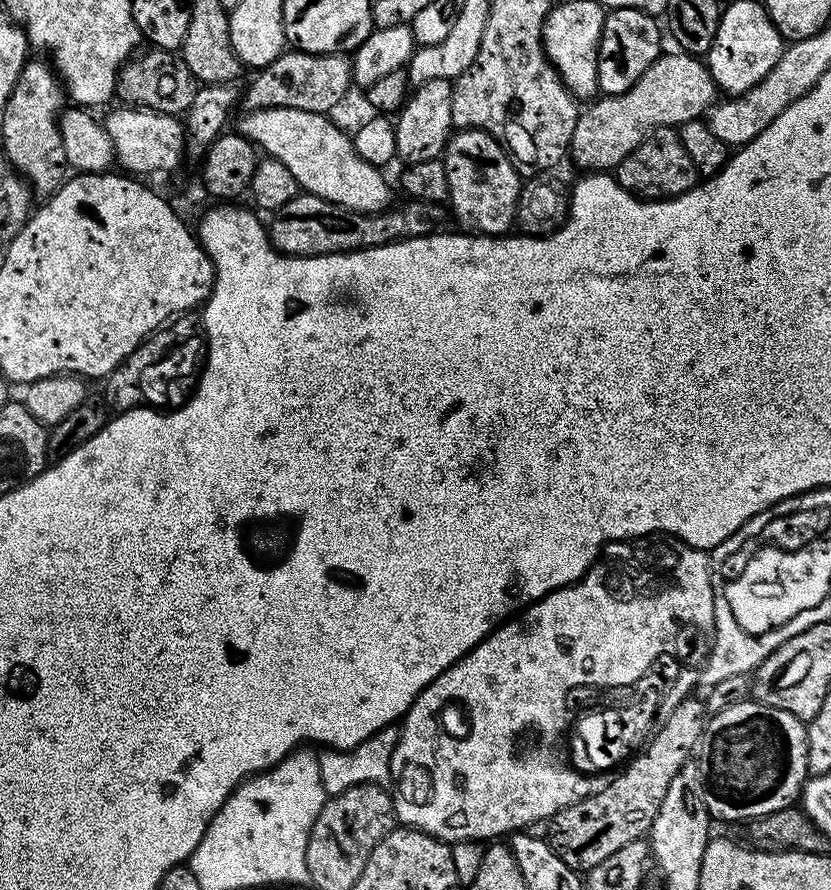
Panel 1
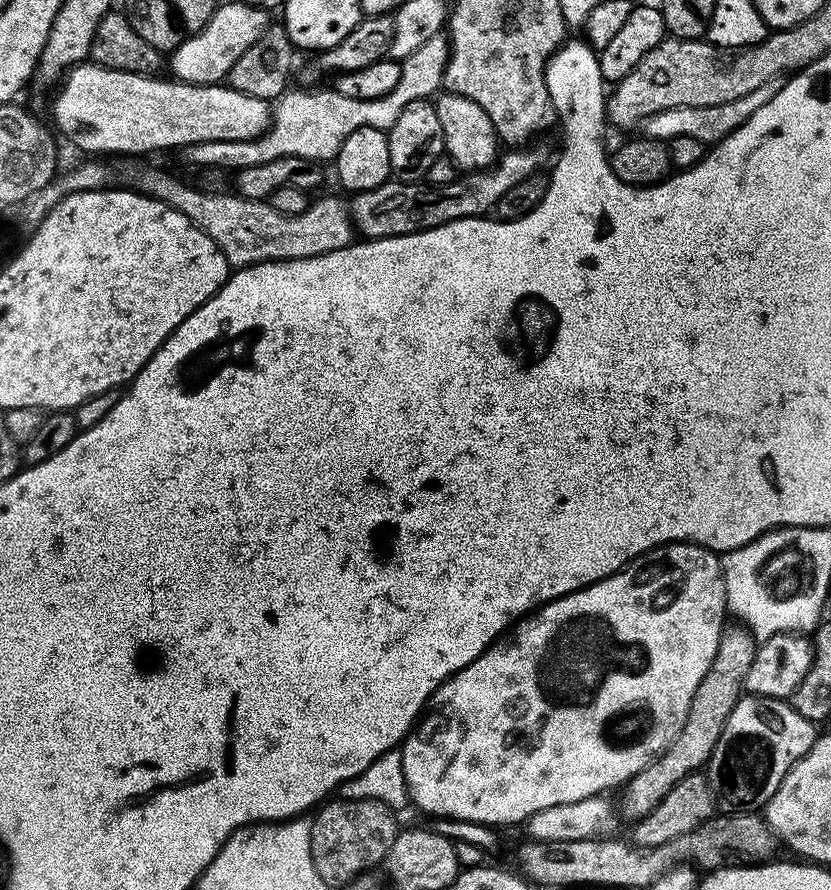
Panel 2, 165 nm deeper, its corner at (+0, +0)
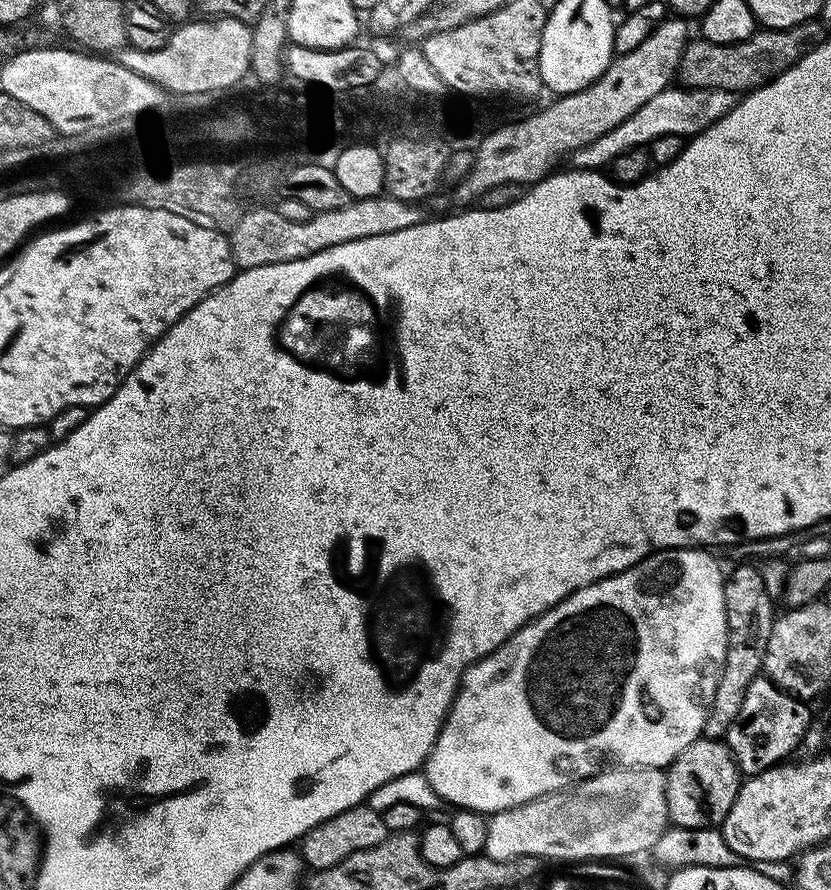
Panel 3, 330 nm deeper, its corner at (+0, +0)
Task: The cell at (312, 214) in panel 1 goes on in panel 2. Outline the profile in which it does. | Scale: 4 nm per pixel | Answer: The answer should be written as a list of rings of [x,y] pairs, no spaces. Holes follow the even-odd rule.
[[[516,146],[511,150],[504,150],[508,152],[501,151],[496,157],[496,163],[490,168],[481,168],[478,172],[468,172],[467,174],[457,175],[454,182],[449,184],[429,184],[427,182],[405,182],[395,178],[389,179],[387,184],[378,186],[374,190],[366,190],[365,192],[357,192],[351,197],[350,203],[348,204],[348,212],[352,215],[352,227],[357,233],[361,232],[361,237],[367,238],[369,240],[385,240],[386,238],[394,238],[395,236],[409,236],[415,232],[425,232],[431,228],[437,228],[438,226],[446,226],[450,222],[455,220],[465,220],[466,218],[474,218],[479,216],[481,218],[487,217],[489,213],[493,211],[498,202],[498,198],[502,198],[502,194],[506,194],[506,190],[510,190],[514,186],[518,186],[518,182],[522,182],[528,176],[535,176],[541,171],[540,163],[544,160],[544,152],[540,148],[532,148],[536,146]]]

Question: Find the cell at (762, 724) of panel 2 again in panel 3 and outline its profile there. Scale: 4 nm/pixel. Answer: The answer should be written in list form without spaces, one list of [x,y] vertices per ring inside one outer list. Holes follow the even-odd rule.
[[[763,674],[750,682],[750,690],[746,690],[746,698],[742,701],[742,710],[738,710],[738,718],[728,729],[726,737],[732,757],[745,777],[757,776],[768,768],[775,768],[787,761],[796,747],[801,747],[804,735],[813,723],[812,712],[808,708],[811,707],[805,701],[783,692]]]

